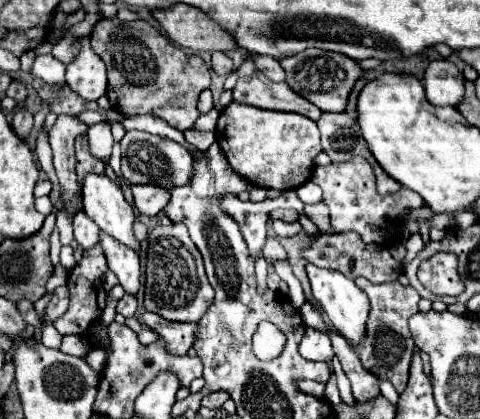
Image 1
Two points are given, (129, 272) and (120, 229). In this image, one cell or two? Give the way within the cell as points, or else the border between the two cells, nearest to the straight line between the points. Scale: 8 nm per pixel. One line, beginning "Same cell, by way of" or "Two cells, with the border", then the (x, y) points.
Two cells, with the border (100, 232), (105, 232), (106, 234), (112, 235), (119, 243), (123, 243), (125, 247), (129, 247), (130, 250), (138, 252)

